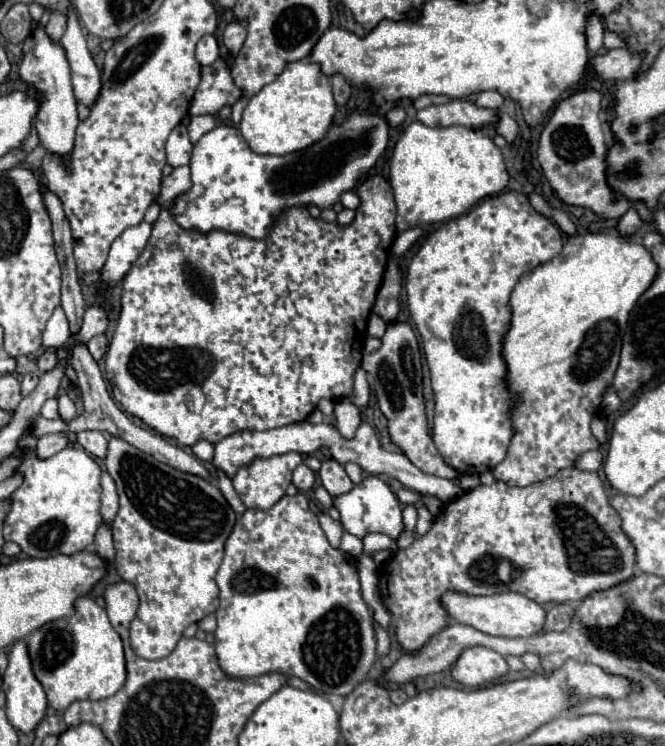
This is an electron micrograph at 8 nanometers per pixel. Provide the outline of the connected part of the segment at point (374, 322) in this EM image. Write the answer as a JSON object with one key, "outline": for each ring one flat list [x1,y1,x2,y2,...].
{"outline":[[377,315,369,317,369,325,367,325,367,335,369,337,383,337,385,329,387,329,387,323,383,319,379,319]]}

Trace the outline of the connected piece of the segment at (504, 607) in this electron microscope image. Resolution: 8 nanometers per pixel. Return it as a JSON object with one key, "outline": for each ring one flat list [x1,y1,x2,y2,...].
{"outline":[[447,591,447,595,441,597,443,605,447,607,447,613,453,621,471,625,487,635,497,635,497,637,531,637,541,633,545,625,545,607,527,599,525,595,519,593,503,593,503,595,491,595,491,597,473,597,473,595,463,595,455,591]]}

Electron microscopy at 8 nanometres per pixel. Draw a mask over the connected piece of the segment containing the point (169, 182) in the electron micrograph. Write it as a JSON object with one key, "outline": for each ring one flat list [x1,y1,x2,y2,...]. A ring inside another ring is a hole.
{"outline":[[183,165,183,167,177,167,173,169,171,175,163,177,163,183,161,183,161,193,157,197,157,203,161,207,167,207,177,195,185,193,187,189,191,187,191,179,189,179,189,167]]}

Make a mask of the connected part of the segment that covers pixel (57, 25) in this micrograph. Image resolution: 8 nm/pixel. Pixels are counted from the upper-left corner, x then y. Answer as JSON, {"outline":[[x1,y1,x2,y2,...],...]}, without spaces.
{"outline":[[51,11,51,19,49,19,47,27,45,27,47,33,49,33,49,37,55,39,55,41,59,41,61,35,63,35,63,31,65,31,65,27,67,27,67,15,63,15,59,11]]}

